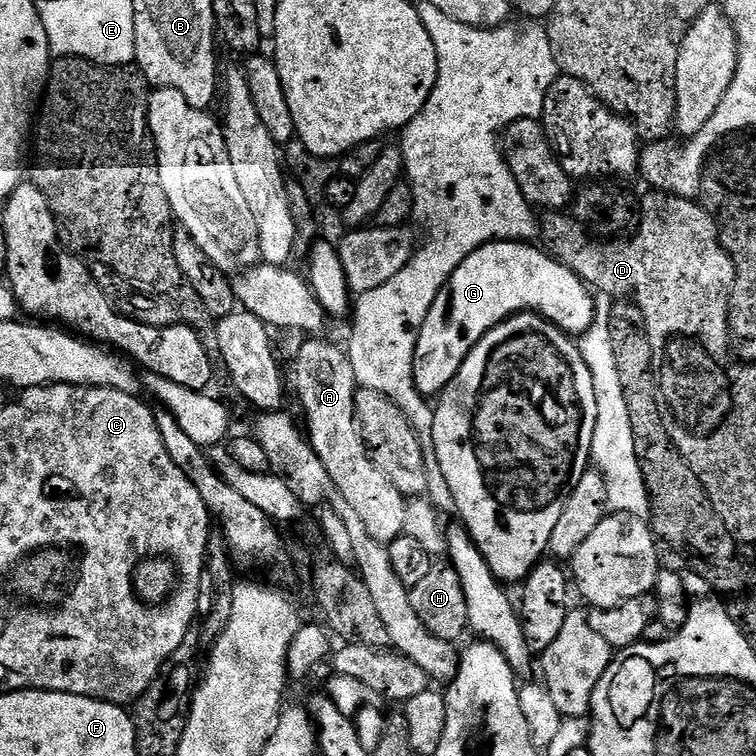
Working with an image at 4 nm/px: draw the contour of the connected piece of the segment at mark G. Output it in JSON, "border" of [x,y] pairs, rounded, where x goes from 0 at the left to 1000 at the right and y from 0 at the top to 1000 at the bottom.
{"border":[[[655,317],[652,323],[627,331],[627,336],[622,336],[622,341],[616,341],[616,347],[611,347],[611,352],[601,357],[579,394],[574,394],[574,405],[569,405],[569,415],[563,415],[554,434],[553,452],[545,470],[545,499],[550,507],[550,517],[557,524],[581,525],[587,512],[601,500],[601,495],[606,495],[611,479],[616,479],[622,463],[632,458],[638,446],[665,423],[684,418],[688,413],[706,413],[710,418],[718,418],[733,433],[753,442],[772,439],[782,431],[783,422],[788,418],[788,402],[783,398],[784,388],[778,377],[766,370],[734,339],[710,328],[702,328],[698,320]]]}

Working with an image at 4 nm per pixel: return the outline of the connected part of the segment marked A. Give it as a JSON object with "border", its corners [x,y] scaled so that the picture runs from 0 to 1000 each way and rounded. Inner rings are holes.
{"border":[[[429,447],[403,448],[407,451],[393,463],[392,483],[386,487],[392,496],[392,519],[407,554],[405,577],[421,606],[426,606],[431,627],[442,632],[442,643],[447,643],[452,659],[458,659],[479,684],[484,701],[489,701],[489,712],[500,712],[500,717],[513,721],[521,712],[534,708],[540,661],[487,604],[487,594],[471,563],[468,526],[474,509],[459,464],[451,456],[448,460],[423,448]]]}

